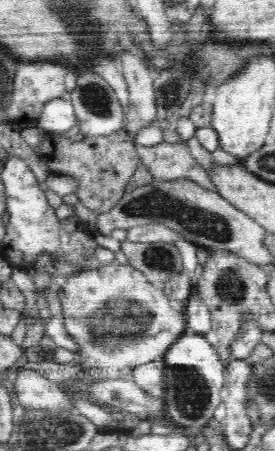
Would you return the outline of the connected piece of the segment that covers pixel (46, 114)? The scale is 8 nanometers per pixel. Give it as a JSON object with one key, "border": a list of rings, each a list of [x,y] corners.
{"border":[[[61,98],[50,100],[40,111],[37,126],[45,133],[63,133],[77,121],[74,106]]]}

